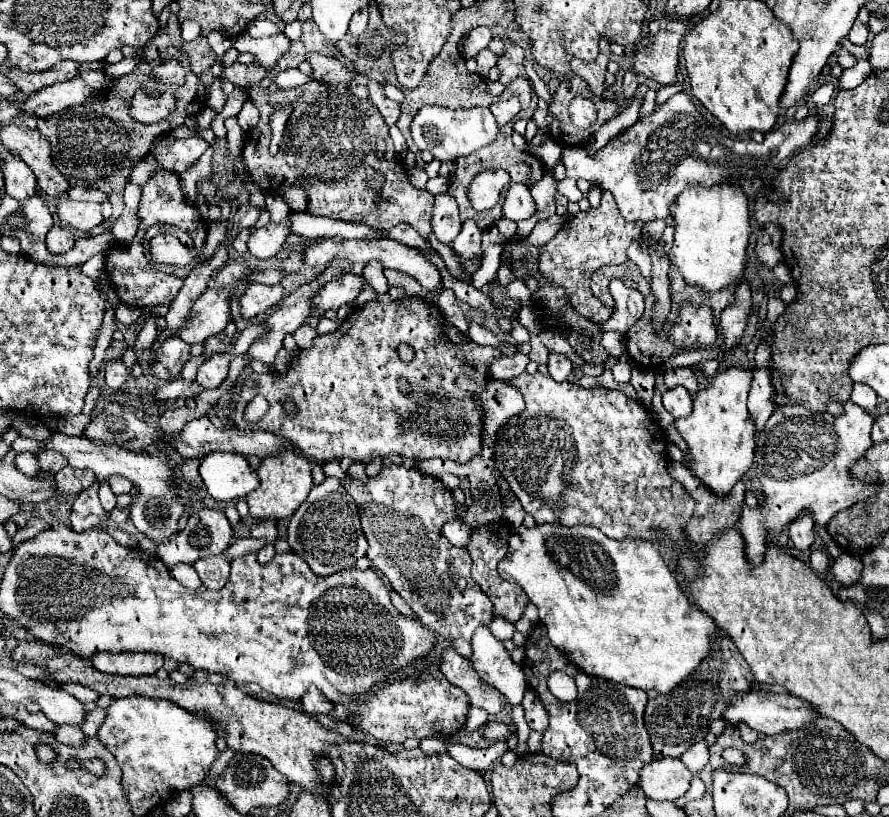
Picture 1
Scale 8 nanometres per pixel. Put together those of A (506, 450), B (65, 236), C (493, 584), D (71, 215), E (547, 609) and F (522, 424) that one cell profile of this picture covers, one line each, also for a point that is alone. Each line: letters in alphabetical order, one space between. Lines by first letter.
A F
B
C
D
E

